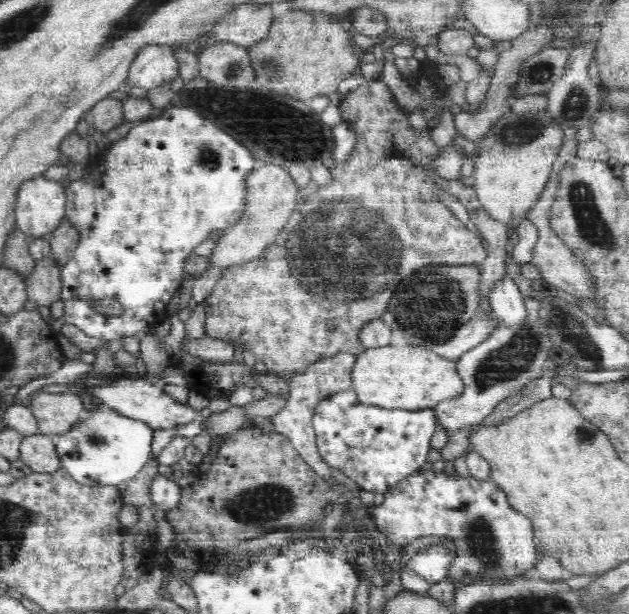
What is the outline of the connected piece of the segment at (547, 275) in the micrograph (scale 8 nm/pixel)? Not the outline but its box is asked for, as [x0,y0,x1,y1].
[531,226,597,303]

